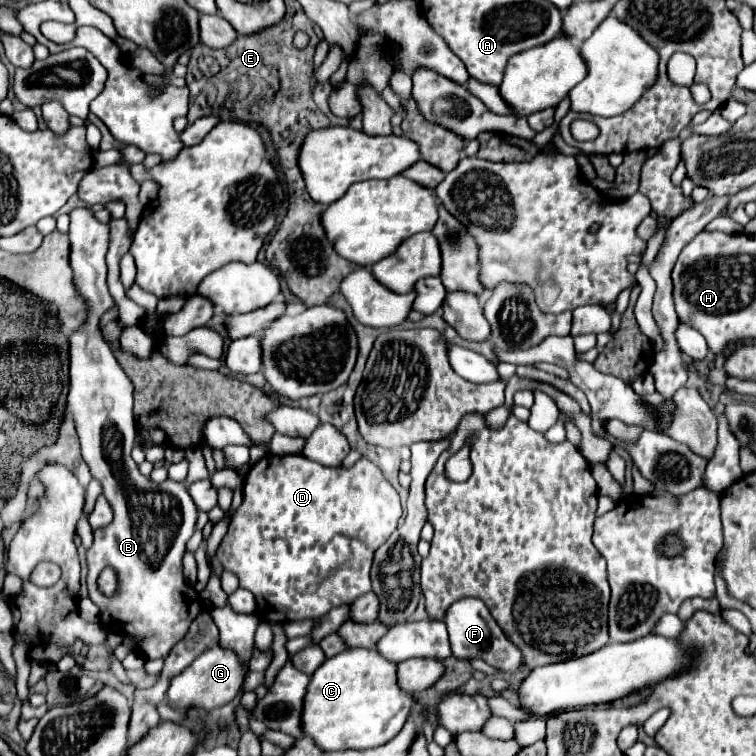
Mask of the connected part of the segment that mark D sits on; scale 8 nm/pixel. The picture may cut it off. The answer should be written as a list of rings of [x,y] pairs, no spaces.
[[[267,454],[265,460],[255,462],[251,466],[251,470],[247,472],[243,492],[245,492],[243,504],[239,506],[239,510],[235,512],[235,516],[229,522],[229,530],[227,530],[223,542],[217,550],[217,558],[219,558],[219,562],[225,570],[231,570],[239,576],[241,588],[253,592],[253,596],[257,600],[255,614],[263,622],[285,624],[285,622],[299,622],[299,620],[317,620],[319,616],[323,616],[331,608],[337,608],[341,604],[351,604],[353,600],[357,600],[359,596],[363,596],[365,592],[371,590],[369,570],[371,570],[371,564],[373,564],[373,554],[393,534],[393,530],[397,528],[397,520],[401,516],[401,504],[399,504],[397,490],[385,480],[381,470],[373,462],[369,462],[367,458],[359,458],[351,468],[341,468],[341,466],[339,468],[327,468],[327,466],[321,466],[321,464],[305,458],[303,454],[297,454],[297,456]]]

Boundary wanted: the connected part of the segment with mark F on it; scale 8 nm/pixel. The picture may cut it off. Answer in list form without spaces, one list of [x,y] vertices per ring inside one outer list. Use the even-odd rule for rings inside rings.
[[[455,600],[447,612],[443,622],[447,624],[449,630],[449,642],[451,642],[451,652],[455,658],[459,660],[473,660],[473,658],[481,658],[487,664],[499,668],[501,672],[515,672],[523,666],[521,660],[521,650],[515,648],[515,644],[503,634],[503,630],[499,628],[499,624],[493,620],[493,616],[489,614],[487,606],[481,600]]]

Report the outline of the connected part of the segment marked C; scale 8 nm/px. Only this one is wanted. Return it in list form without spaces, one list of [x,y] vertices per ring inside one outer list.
[[[353,648],[345,650],[329,660],[325,660],[317,672],[311,676],[309,690],[305,694],[303,706],[303,734],[311,736],[319,748],[325,750],[347,750],[347,748],[373,748],[389,742],[397,732],[401,732],[411,708],[415,704],[415,696],[403,692],[397,684],[397,662],[385,660],[377,650]]]

